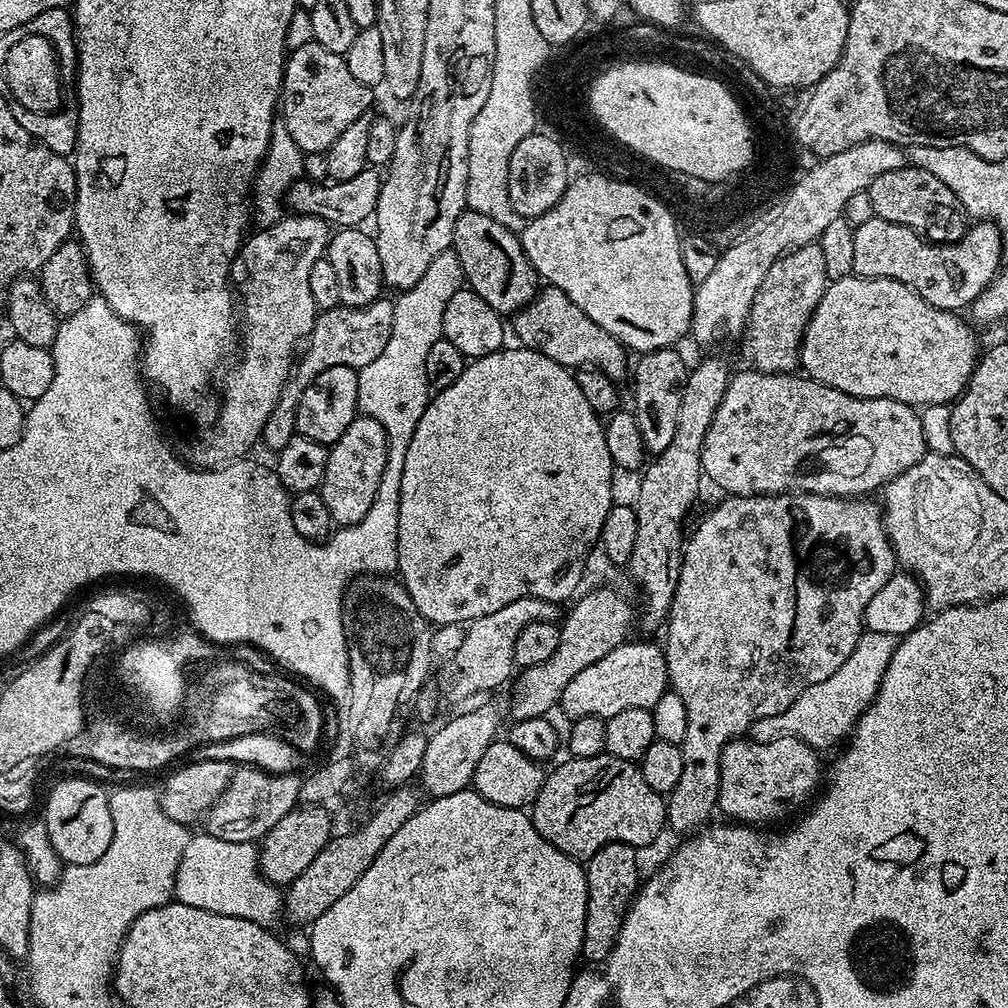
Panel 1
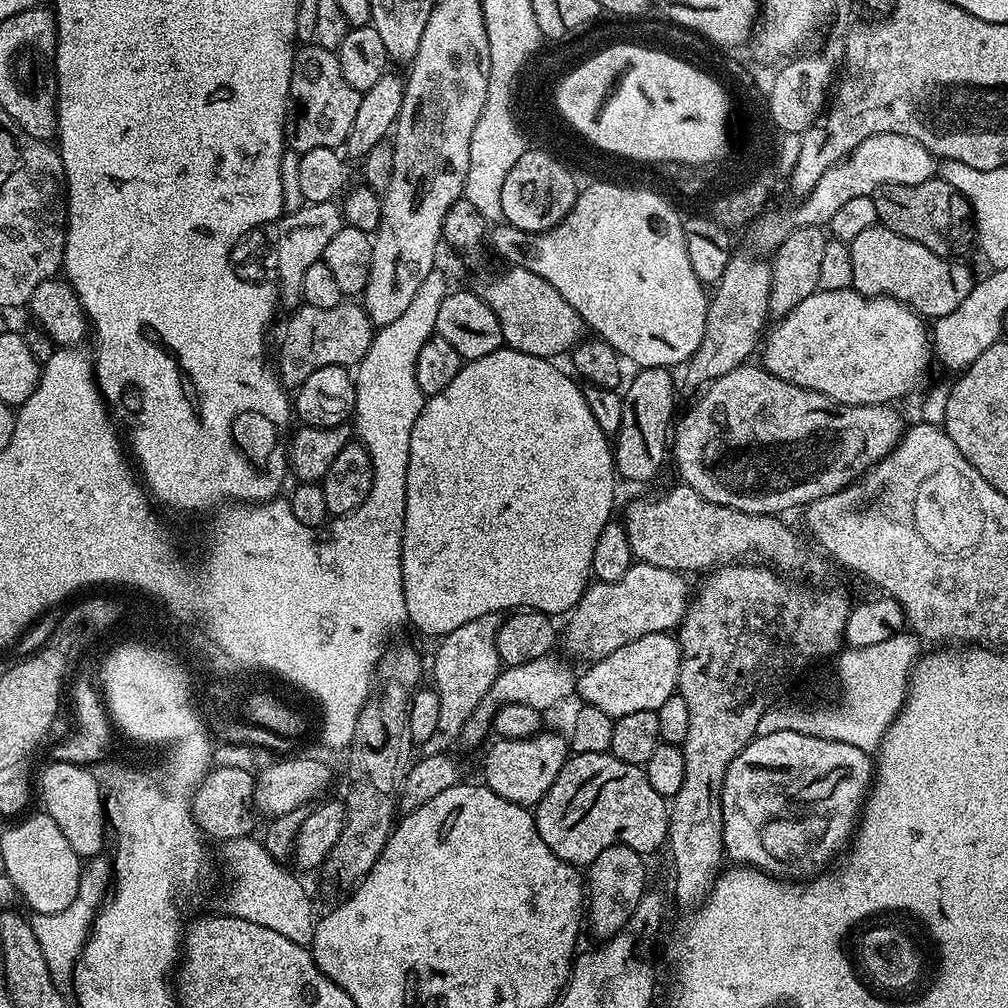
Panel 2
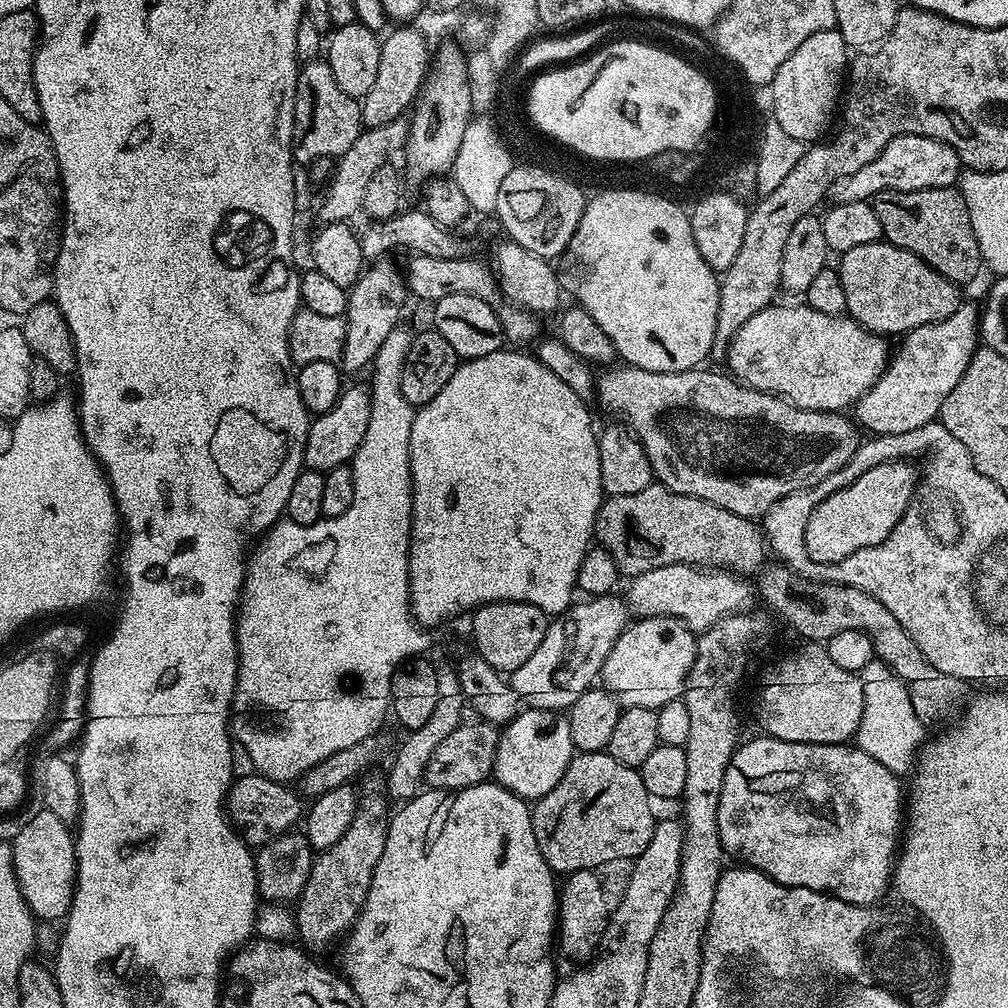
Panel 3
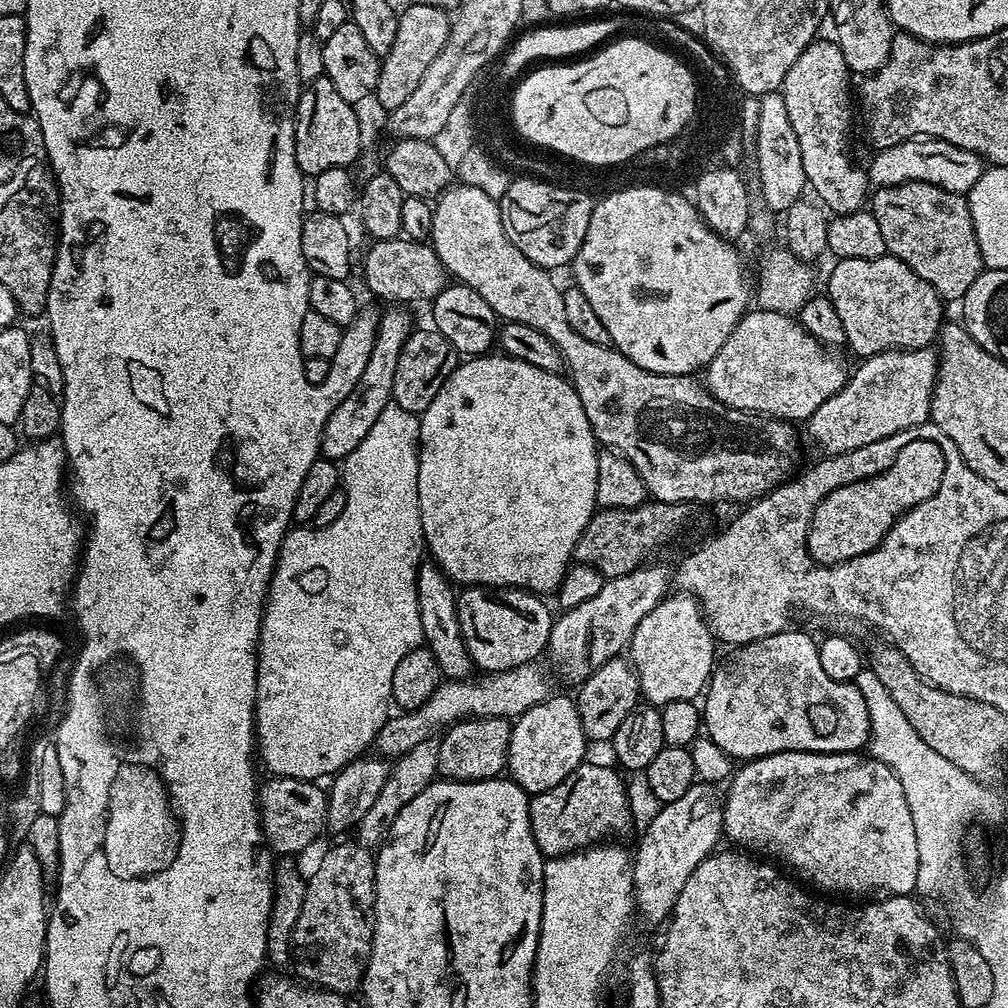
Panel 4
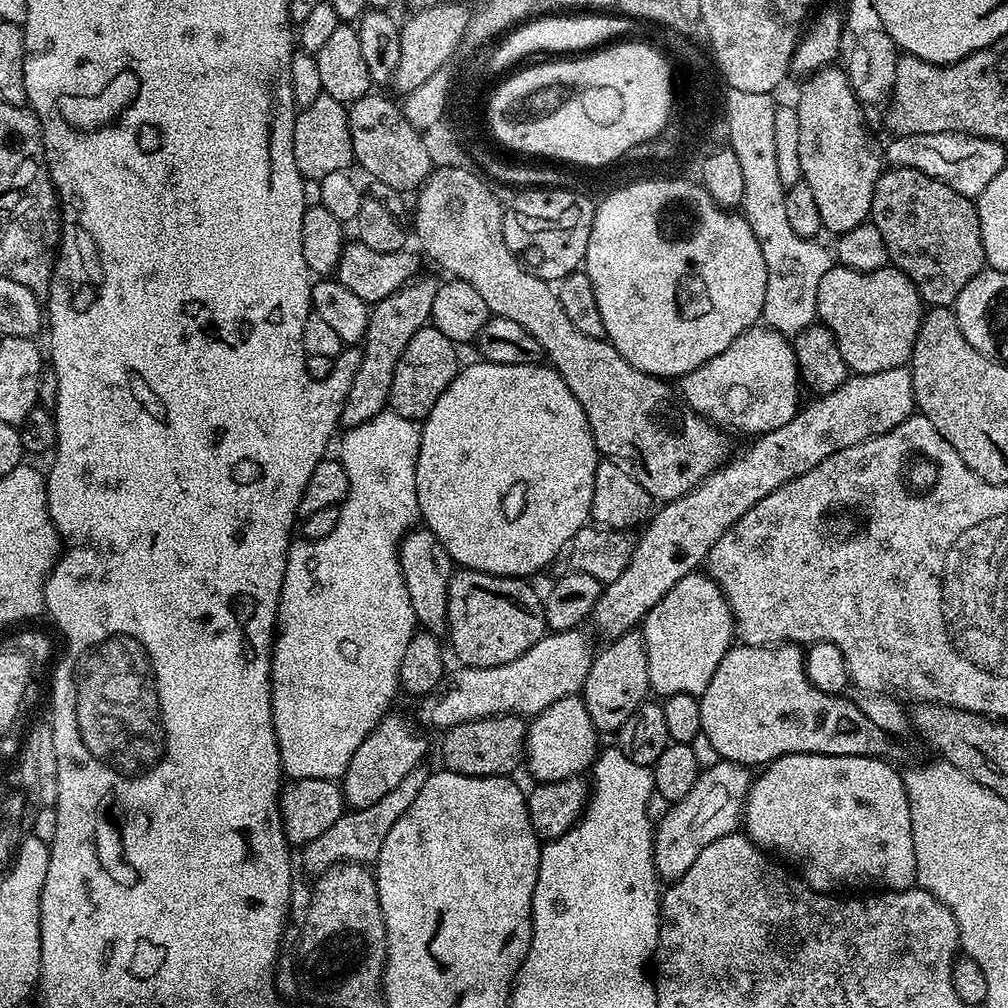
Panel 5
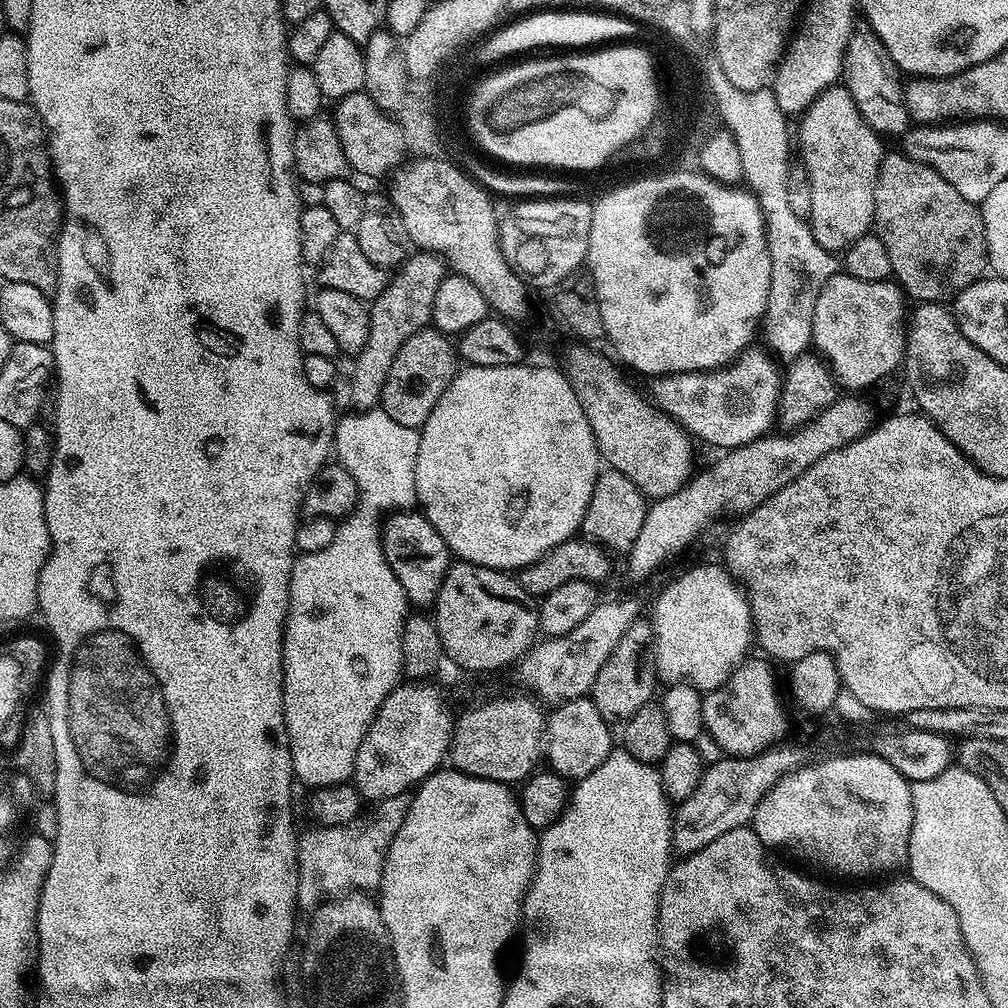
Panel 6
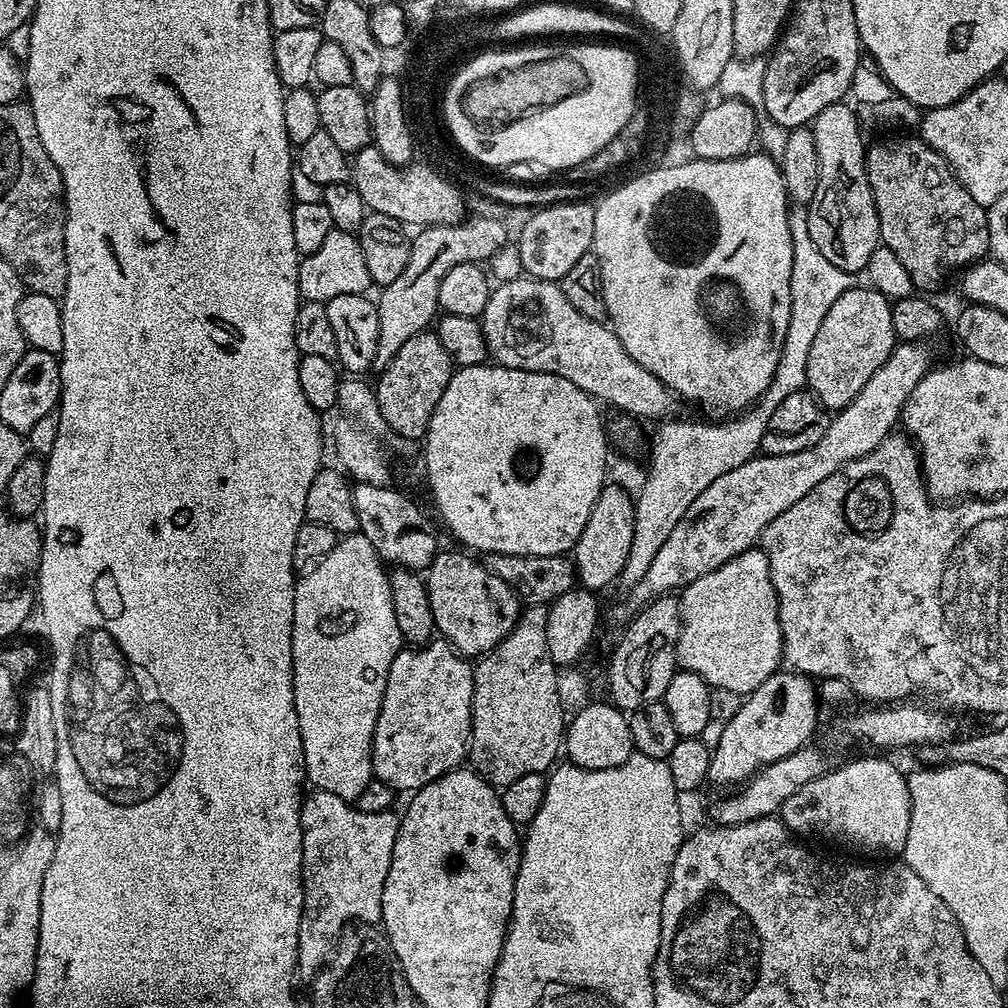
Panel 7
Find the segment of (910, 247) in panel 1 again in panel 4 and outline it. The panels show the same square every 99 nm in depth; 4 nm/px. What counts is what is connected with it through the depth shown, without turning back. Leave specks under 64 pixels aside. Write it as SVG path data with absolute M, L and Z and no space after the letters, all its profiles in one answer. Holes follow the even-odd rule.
M885 255L882 258L846 258L833 263L832 273L828 276L828 300L838 310L838 318L842 321L842 330L847 347L857 352L857 357L867 358L879 352L907 350L909 348L927 348L939 337L940 329L945 323L945 305L940 296L906 262Z

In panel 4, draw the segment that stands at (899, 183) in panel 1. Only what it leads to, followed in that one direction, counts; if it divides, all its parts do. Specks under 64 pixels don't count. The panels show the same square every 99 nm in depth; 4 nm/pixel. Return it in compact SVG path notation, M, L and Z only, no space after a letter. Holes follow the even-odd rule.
M926 182L895 184L871 193L870 210L886 241L887 255L906 262L918 278L930 282L941 301L963 301L966 290L985 271L968 202L961 193L947 192Z

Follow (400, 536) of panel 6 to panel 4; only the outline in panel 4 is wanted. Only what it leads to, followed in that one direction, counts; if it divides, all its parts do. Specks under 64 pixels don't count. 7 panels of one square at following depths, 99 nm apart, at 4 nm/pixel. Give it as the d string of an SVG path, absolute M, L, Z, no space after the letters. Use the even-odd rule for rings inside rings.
M434 562L421 563L415 569L418 590L418 614L422 618L424 644L434 654L441 677L450 680L466 680L473 675L474 665L464 645L464 639L456 617L457 589L448 575Z

